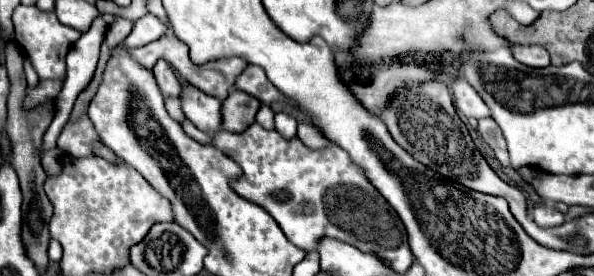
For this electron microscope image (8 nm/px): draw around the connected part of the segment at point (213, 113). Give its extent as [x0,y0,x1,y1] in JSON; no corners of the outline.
[181,79,221,133]

